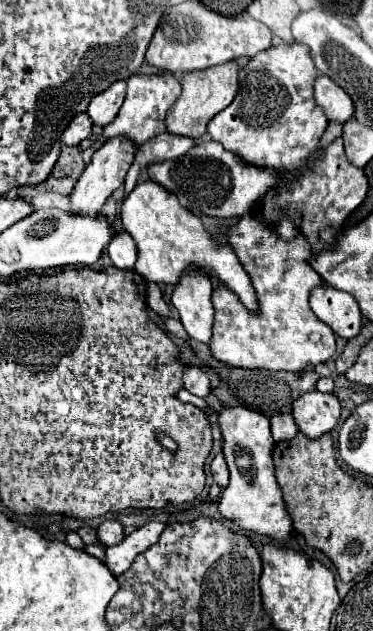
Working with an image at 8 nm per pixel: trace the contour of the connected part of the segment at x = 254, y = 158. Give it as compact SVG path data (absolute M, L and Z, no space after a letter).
M295 42L295 44L271 46L269 50L257 54L239 72L239 92L235 100L209 122L207 132L211 140L223 144L229 152L241 156L249 164L263 166L263 168L301 170L309 158L317 156L315 152L317 152L319 140L327 128L327 118L313 98L315 78L317 78L317 68L305 44Z

